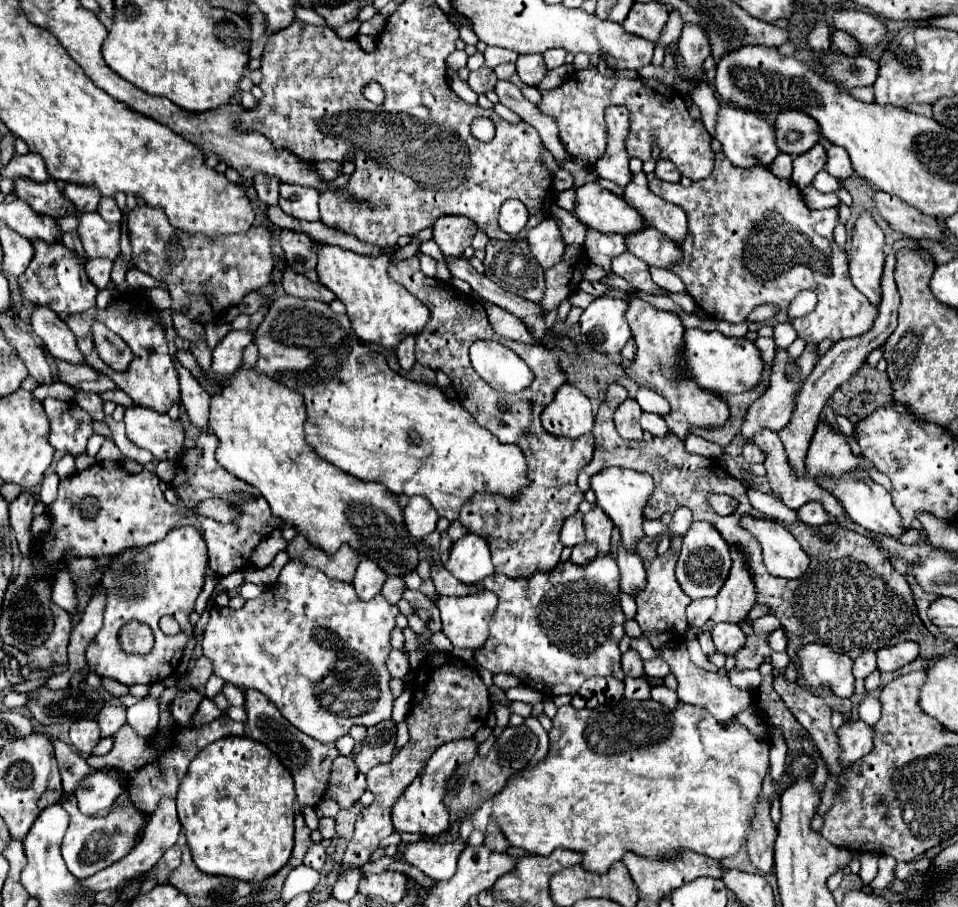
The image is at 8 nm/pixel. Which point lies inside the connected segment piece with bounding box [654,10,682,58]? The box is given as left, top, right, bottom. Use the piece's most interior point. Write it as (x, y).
(671, 34)

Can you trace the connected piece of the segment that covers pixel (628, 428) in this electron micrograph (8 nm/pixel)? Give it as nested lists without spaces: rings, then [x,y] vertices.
[[[626,398],[618,408],[616,408],[616,414],[614,414],[614,424],[616,424],[616,430],[618,434],[624,438],[624,440],[642,440],[642,426],[640,426],[640,406],[636,400],[632,398]]]

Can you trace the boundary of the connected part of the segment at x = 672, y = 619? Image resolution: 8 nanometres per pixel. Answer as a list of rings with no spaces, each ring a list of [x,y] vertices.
[[[674,536],[672,538],[672,548],[662,558],[656,558],[652,564],[646,566],[648,584],[646,584],[644,592],[640,592],[636,596],[636,604],[638,604],[636,622],[640,624],[644,636],[652,642],[654,648],[664,646],[668,640],[676,640],[678,636],[682,636],[688,630],[688,622],[686,622],[684,610],[690,604],[690,598],[684,596],[684,592],[678,586],[676,576],[674,576],[674,568],[676,568],[680,546],[682,546],[682,538]]]

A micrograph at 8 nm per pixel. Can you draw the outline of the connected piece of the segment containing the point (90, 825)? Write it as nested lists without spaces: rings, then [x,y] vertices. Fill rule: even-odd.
[[[64,794],[60,804],[70,814],[70,826],[62,842],[62,856],[68,870],[80,880],[94,876],[102,868],[126,856],[132,850],[132,840],[136,838],[136,832],[144,824],[144,814],[138,812],[136,808],[112,808],[112,814],[108,818],[100,818],[100,816],[88,818],[80,814],[74,794]]]

